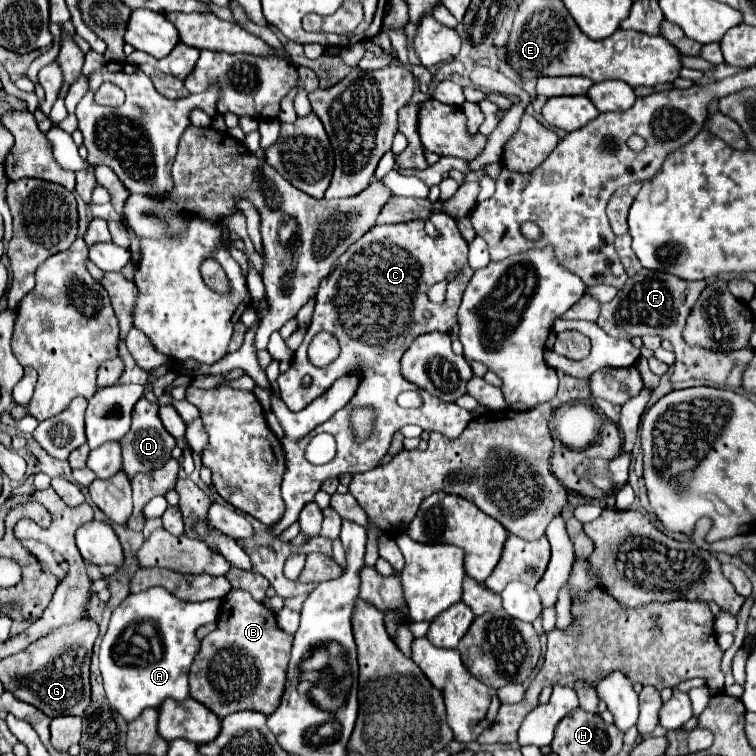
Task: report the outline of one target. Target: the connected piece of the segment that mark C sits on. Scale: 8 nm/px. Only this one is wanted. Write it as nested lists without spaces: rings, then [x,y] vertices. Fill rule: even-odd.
[[[433,212],[429,214],[429,220],[437,226],[441,236],[437,240],[429,238],[425,232],[425,220],[411,220],[411,222],[399,222],[399,224],[385,224],[385,226],[373,226],[363,238],[359,238],[355,244],[349,246],[345,254],[337,258],[337,264],[333,264],[331,274],[321,282],[319,292],[317,292],[317,304],[313,312],[311,326],[305,334],[303,344],[297,348],[295,358],[291,360],[291,368],[277,378],[279,384],[279,394],[281,400],[287,404],[291,412],[299,412],[305,406],[309,406],[317,396],[327,392],[337,378],[347,376],[349,372],[359,374],[359,386],[353,394],[353,398],[337,410],[327,422],[319,424],[313,428],[307,436],[301,440],[289,440],[283,436],[283,452],[285,452],[285,474],[283,474],[283,500],[285,500],[285,514],[279,520],[279,524],[273,524],[269,530],[273,534],[283,532],[289,528],[293,522],[297,522],[301,508],[313,500],[317,490],[321,488],[321,482],[331,476],[339,474],[357,474],[357,472],[367,472],[375,468],[381,458],[387,454],[387,448],[391,444],[393,434],[403,428],[405,424],[417,424],[423,430],[437,430],[449,438],[457,438],[465,426],[471,422],[471,412],[459,408],[457,404],[447,404],[429,392],[421,392],[423,406],[419,410],[405,410],[397,404],[397,396],[403,390],[417,390],[415,384],[405,380],[401,376],[399,360],[403,352],[411,346],[411,342],[425,334],[425,332],[449,332],[457,324],[457,308],[461,302],[463,293],[467,287],[473,270],[467,264],[467,242],[463,240],[457,220],[453,216],[447,216],[445,212]],[[452,270],[461,270],[461,273],[454,280],[447,283],[447,298],[443,304],[433,304],[427,298],[427,290],[435,284],[447,278],[447,274]],[[385,306],[395,306],[395,316],[387,320],[387,324],[381,322],[385,318],[383,308]],[[409,310],[411,318],[399,320],[399,312]],[[425,312],[431,312],[431,318],[425,318]],[[317,332],[327,332],[335,334],[335,338],[341,344],[341,354],[327,366],[317,368],[309,362],[307,358],[307,346],[311,338]],[[311,376],[313,384],[309,388],[301,386],[301,378]],[[357,406],[373,406],[377,410],[377,424],[373,436],[357,444],[351,436],[351,426],[349,426],[349,412]],[[327,424],[327,432],[335,436],[337,440],[337,456],[333,462],[315,466],[307,462],[305,458],[305,446],[309,440],[321,432],[321,428]]]

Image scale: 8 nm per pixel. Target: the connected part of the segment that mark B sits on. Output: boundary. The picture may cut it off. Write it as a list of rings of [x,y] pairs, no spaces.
[[[231,590],[223,602],[217,618],[217,628],[201,640],[201,650],[195,656],[189,672],[189,696],[205,704],[219,718],[225,718],[237,710],[257,710],[263,714],[273,714],[279,698],[285,690],[285,672],[289,664],[293,636],[283,632],[277,626],[277,618],[271,610],[267,610],[261,602],[253,600],[245,590]]]

